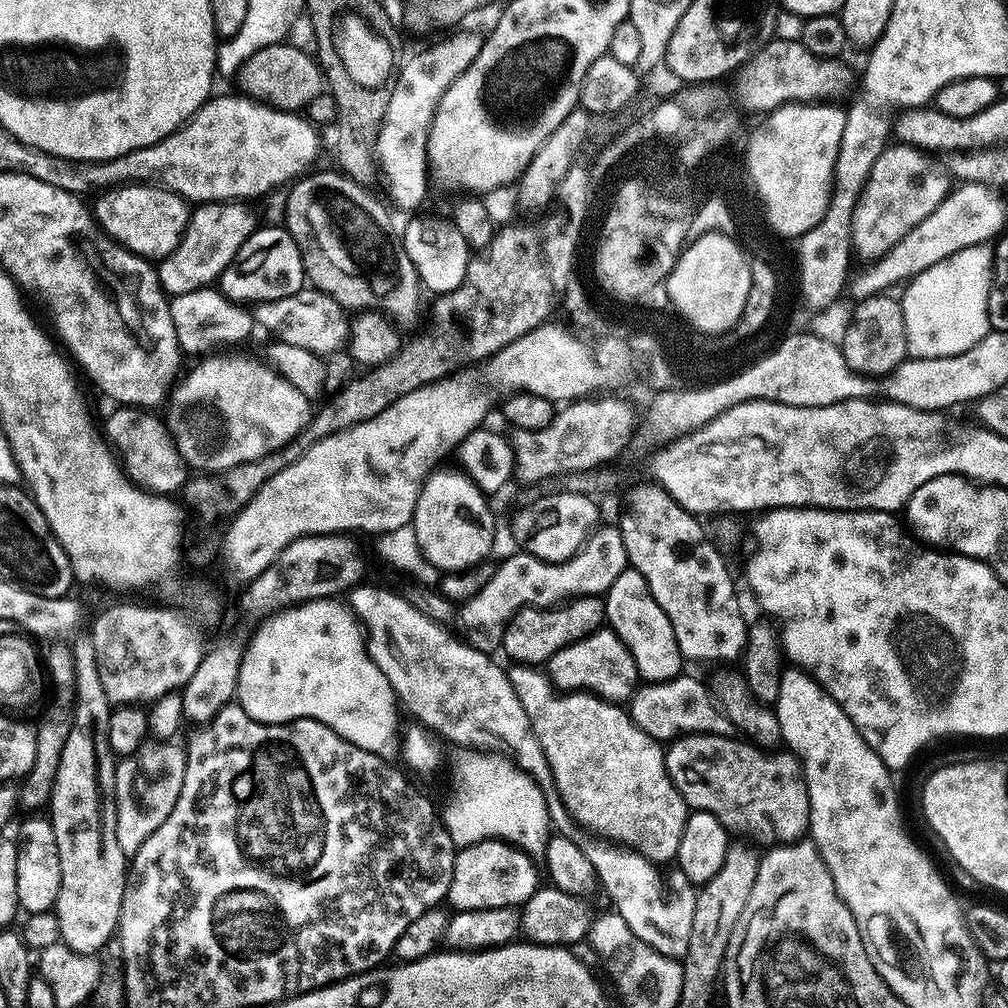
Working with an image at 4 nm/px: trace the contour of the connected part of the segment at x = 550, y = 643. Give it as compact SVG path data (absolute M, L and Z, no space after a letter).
M577 596L561 603L559 606L550 608L526 607L520 609L512 616L512 621L504 631L504 642L502 645L503 655L508 655L512 662L520 666L544 666L558 650L586 638L590 634L601 631L605 627L606 617L604 615L604 601L600 596Z

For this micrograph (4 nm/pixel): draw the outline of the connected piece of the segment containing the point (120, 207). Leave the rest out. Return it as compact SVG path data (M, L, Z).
M129 184L105 191L94 204L94 216L101 228L122 248L145 258L169 256L188 227L189 205L177 196L151 184Z

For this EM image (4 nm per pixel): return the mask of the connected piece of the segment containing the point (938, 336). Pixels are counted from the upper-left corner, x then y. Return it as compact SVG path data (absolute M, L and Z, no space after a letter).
M991 243L966 246L966 250L942 258L930 270L922 270L922 274L907 281L902 303L909 357L934 359L960 355L982 342L990 331L988 295L992 289L993 267Z

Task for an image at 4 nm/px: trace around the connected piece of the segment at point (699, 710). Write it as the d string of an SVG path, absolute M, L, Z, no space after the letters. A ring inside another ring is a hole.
M687 674L663 682L648 682L637 687L630 701L630 715L632 721L643 732L661 742L671 742L685 734L731 737L737 735L730 718L714 703L710 688Z

